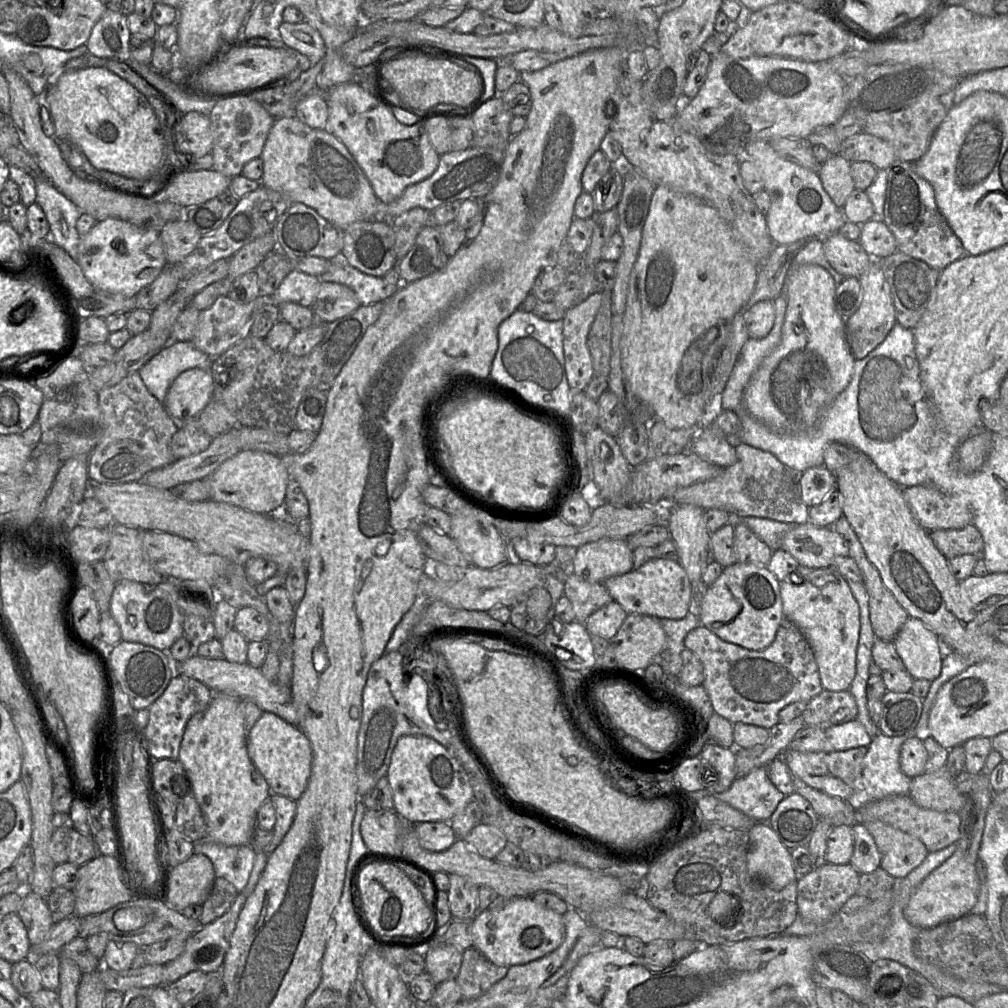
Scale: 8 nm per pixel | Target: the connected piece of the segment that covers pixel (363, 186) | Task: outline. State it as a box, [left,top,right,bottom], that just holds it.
[260,116,380,230]

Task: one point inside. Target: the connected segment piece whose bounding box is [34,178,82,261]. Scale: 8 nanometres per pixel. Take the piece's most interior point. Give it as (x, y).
(62, 214)

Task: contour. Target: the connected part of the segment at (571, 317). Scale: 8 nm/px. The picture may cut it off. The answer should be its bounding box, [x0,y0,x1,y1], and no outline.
[563,292,602,391]

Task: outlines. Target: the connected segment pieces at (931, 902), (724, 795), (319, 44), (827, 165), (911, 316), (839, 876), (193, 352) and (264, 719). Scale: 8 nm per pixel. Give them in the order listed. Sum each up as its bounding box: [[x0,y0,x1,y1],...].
[[904,772,994,929],[714,766,785,823],[278,22,326,64],[817,155,855,209],[877,250,941,330],[797,864,860,925],[137,341,213,403],[247,712,313,801]]

